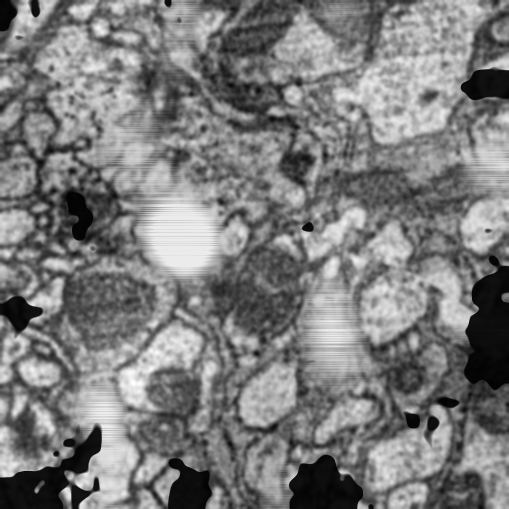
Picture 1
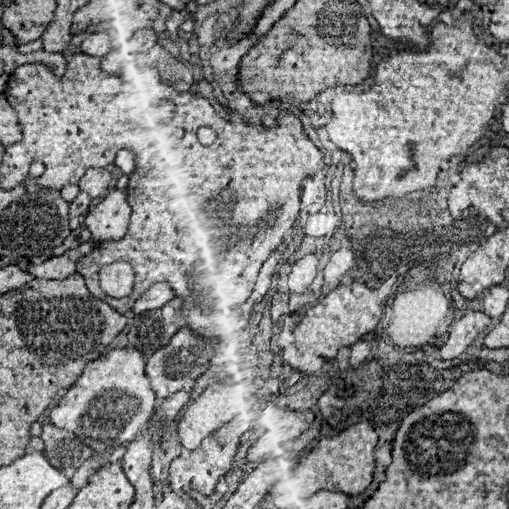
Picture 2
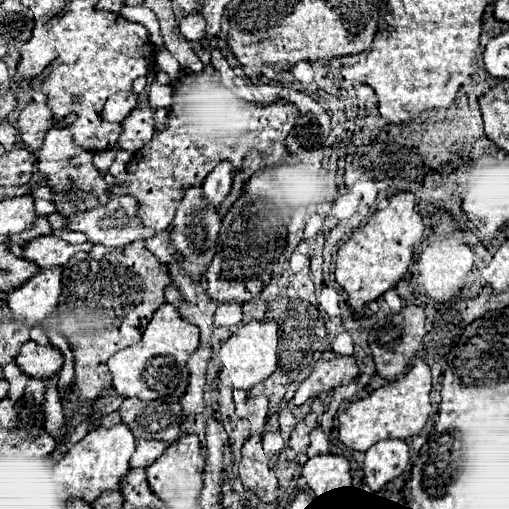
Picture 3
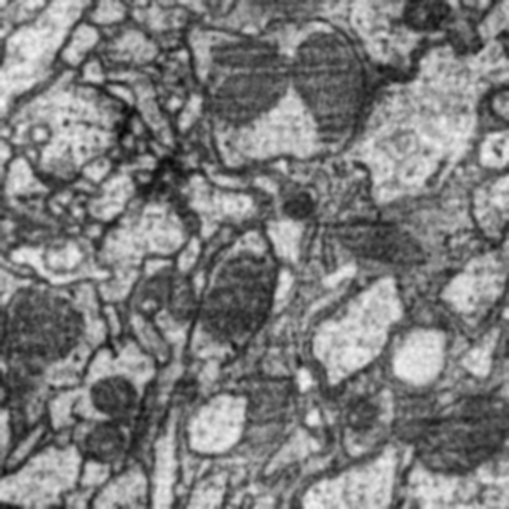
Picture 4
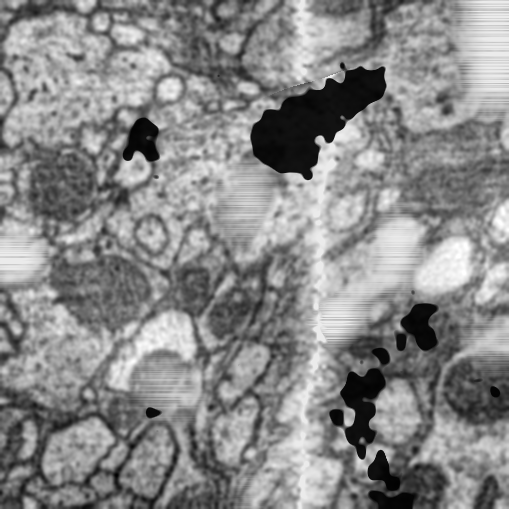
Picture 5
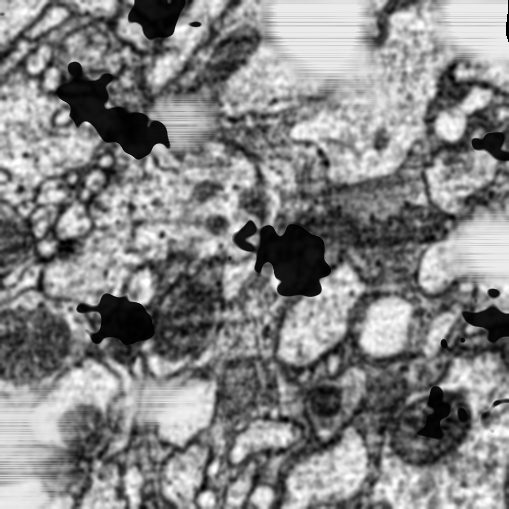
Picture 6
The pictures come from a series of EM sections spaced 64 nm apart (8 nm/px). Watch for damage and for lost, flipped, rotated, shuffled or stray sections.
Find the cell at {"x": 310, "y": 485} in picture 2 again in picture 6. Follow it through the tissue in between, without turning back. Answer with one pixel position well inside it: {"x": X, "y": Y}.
{"x": 335, "y": 475}

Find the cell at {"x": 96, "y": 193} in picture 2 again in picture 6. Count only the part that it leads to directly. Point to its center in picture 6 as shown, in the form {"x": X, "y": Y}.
{"x": 55, "y": 192}

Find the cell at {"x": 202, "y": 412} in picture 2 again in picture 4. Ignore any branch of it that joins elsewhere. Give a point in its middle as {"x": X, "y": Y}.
{"x": 220, "y": 424}

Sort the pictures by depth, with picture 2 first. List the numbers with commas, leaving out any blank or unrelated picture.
2, 5, 6, 1, 3, 4

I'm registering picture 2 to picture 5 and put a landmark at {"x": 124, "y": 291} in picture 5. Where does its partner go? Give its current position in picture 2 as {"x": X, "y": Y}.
{"x": 78, "y": 326}

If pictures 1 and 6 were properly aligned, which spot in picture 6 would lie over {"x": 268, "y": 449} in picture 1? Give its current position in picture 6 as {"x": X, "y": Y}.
{"x": 183, "y": 469}

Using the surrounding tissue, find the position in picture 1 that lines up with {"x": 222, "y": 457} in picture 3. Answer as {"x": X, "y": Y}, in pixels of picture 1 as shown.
{"x": 227, "y": 470}

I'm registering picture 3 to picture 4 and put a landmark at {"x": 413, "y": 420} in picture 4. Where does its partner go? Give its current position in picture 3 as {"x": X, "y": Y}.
{"x": 443, "y": 337}

